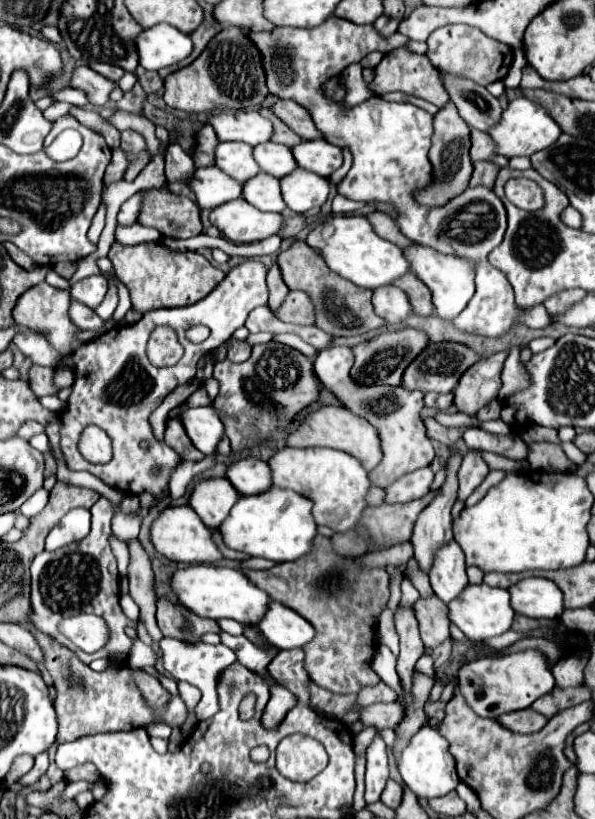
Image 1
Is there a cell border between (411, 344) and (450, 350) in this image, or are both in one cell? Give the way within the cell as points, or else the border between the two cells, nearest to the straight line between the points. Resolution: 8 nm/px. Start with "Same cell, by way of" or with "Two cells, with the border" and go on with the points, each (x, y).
Two cells, with the border (402, 383), (405, 369), (409, 366), (409, 363), (413, 362), (413, 359), (417, 358), (417, 355), (421, 354), (421, 351), (425, 350), (429, 341)

